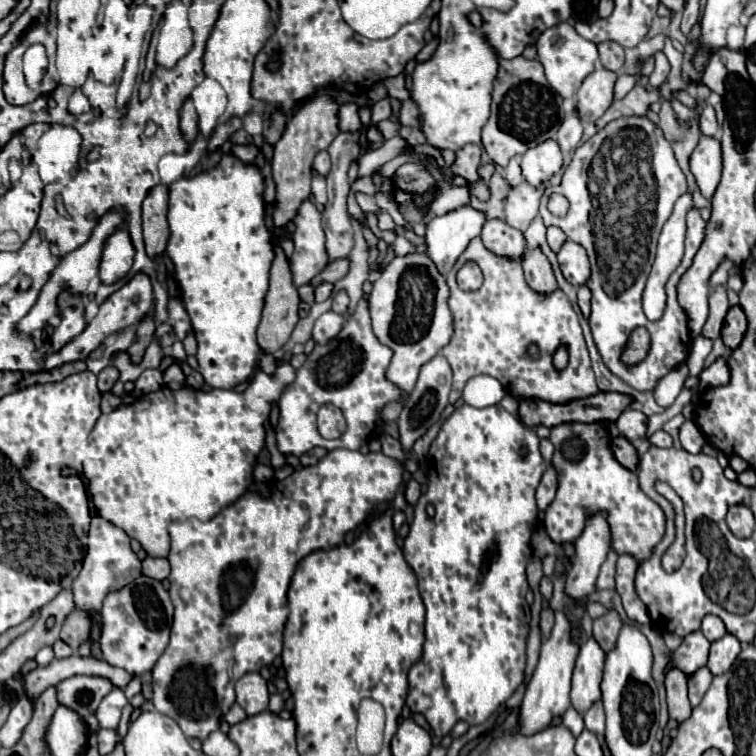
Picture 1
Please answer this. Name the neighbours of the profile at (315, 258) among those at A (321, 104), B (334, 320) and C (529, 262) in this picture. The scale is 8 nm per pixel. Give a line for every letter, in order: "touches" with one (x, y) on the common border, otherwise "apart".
A: touches (298, 208)
B: apart
C: apart

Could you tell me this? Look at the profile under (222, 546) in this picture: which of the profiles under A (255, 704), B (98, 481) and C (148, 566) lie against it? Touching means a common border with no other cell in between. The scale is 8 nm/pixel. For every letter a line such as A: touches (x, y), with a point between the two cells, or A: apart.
A: touches (238, 680)
B: touches (199, 519)
C: touches (170, 567)

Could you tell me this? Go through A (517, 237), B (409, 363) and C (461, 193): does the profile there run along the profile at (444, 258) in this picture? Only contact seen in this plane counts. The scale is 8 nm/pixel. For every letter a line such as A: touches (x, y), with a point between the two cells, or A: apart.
A: touches (482, 227)
B: touches (434, 264)
C: touches (451, 210)

